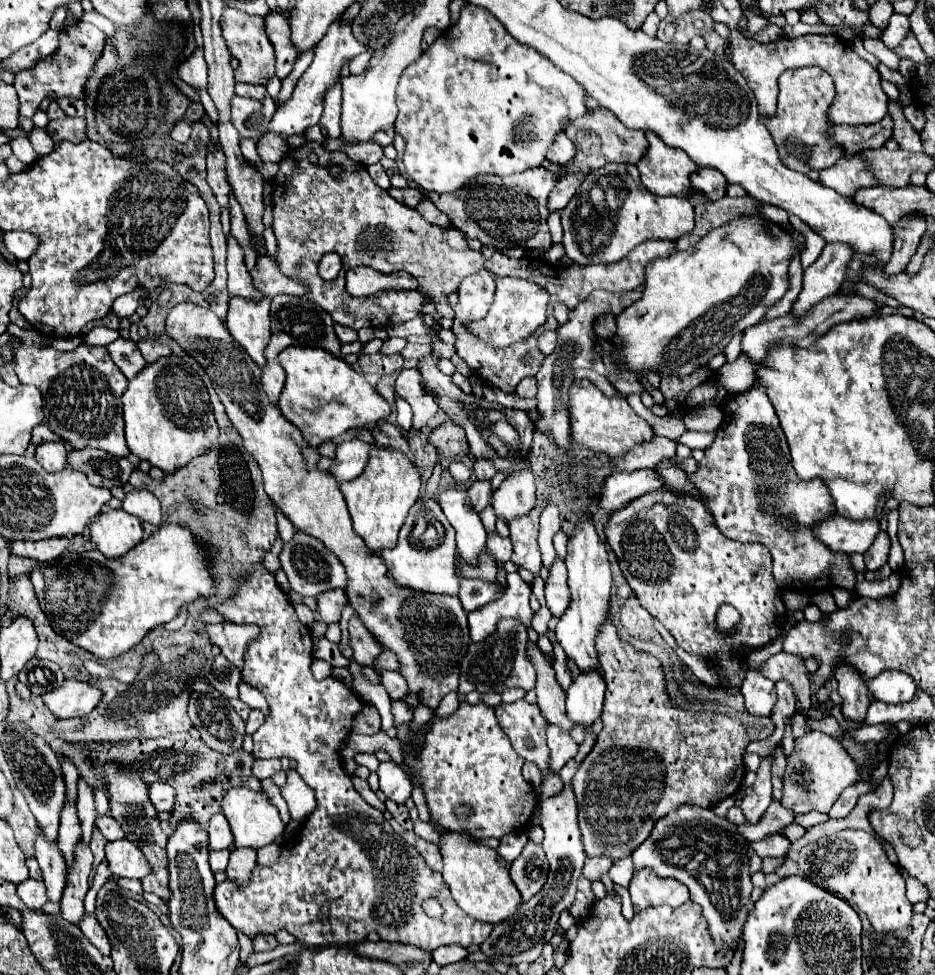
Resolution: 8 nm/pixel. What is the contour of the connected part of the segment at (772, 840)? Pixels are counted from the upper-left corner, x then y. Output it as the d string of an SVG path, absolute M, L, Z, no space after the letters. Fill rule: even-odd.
M781 834L751 843L751 849L759 858L785 858L791 842Z

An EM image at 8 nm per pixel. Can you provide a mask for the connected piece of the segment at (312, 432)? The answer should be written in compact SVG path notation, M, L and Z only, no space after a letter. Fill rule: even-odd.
M285 348L277 360L287 374L279 410L301 430L307 444L319 446L351 428L375 426L391 412L387 400L343 358L331 356L321 348Z

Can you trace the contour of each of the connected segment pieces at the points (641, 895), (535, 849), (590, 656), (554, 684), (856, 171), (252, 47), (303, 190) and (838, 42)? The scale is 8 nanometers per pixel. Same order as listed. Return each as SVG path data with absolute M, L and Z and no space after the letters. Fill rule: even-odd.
M641 870L629 884L631 902L635 912L641 912L651 906L669 904L671 908L679 908L689 900L687 888L677 880L661 880L651 870Z
M527 842L521 856L509 864L511 880L515 882L523 900L531 900L531 896L535 896L543 888L547 870L549 870L549 864L547 864L545 852L539 844L533 844L533 842Z
M585 520L569 538L565 566L567 566L567 586L571 592L571 604L567 606L567 612L563 612L561 620L557 622L555 632L567 658L575 662L579 672L591 672L599 668L595 640L609 614L607 602L609 602L609 590L611 590L611 570L607 562L607 550L599 540L591 520Z
M527 642L527 656L531 656L531 662L535 664L537 672L537 706L543 712L543 716L551 722L561 726L563 730L573 728L575 724L565 716L565 692L561 690L559 682L555 680L555 672L547 658L541 654L535 642Z
M861 156L841 158L835 166L819 174L819 182L823 182L827 188L833 188L841 196L853 196L857 190L877 184L871 168L861 160Z
M225 8L221 18L223 38L233 54L233 58L239 60L239 68L235 70L235 80L245 84L267 84L269 78L275 76L275 52L271 48L271 42L265 32L265 18L261 16L247 16L245 12Z
M307 142L297 150L289 150L289 154L279 162L279 174L273 180L273 232L277 236L277 264L279 270L307 286L307 298L315 304L319 304L325 312L331 314L333 322L339 322L343 326L349 326L353 330L359 328L391 328L397 324L403 324L415 316L425 316L427 306L435 308L435 314L441 318L455 320L453 306L449 304L449 294L457 290L457 284L463 280L463 276L469 276L483 268L485 258L481 252L475 252L467 246L467 238L457 228L439 228L435 224L429 224L415 208L403 206L397 200L393 200L385 190L381 190L371 176L367 174L365 166L353 162L345 152L325 152L321 144ZM315 152L319 162L311 164L309 154ZM327 164L339 164L343 166L343 176L339 180L333 180L327 174ZM335 252L343 260L343 270L333 282L327 282L319 278L317 264L323 258L323 254ZM355 266L371 266L383 274L405 270L413 278L417 278L419 288L415 292L383 292L381 296L373 298L353 298L345 290L345 272Z
M737 32L729 34L731 38L731 52L733 52L733 64L741 72L741 76L747 80L747 86L753 90L757 102L759 102L759 114L761 116L773 116L777 108L777 78L783 70L799 68L799 64L813 64L823 68L831 74L837 96L829 108L829 122L831 124L871 124L877 122L877 102L889 102L887 94L881 88L881 78L877 70L863 58L859 58L851 46L843 44L841 38L829 34L829 36L799 36L795 40L779 38L777 42L761 44L751 38L745 38Z

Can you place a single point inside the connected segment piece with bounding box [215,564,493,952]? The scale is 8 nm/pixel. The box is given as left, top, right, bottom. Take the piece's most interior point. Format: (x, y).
(325, 889)

